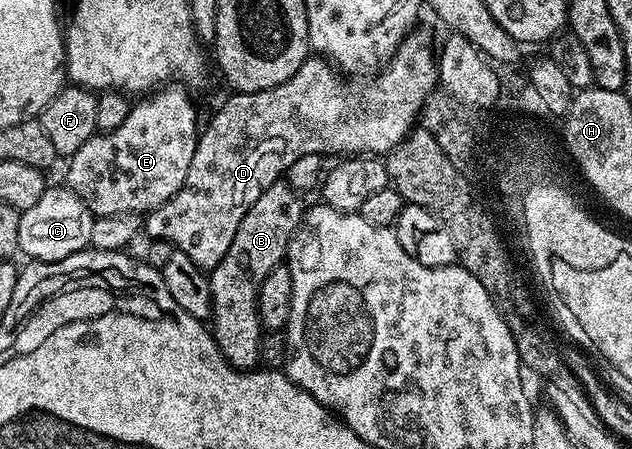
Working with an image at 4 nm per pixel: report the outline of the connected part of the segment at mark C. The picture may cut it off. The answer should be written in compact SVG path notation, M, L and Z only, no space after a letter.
M63 184L52 185L43 193L41 200L33 204L33 208L22 211L19 249L36 262L65 260L65 256L73 256L77 251L90 247L92 221L87 205L70 188Z

